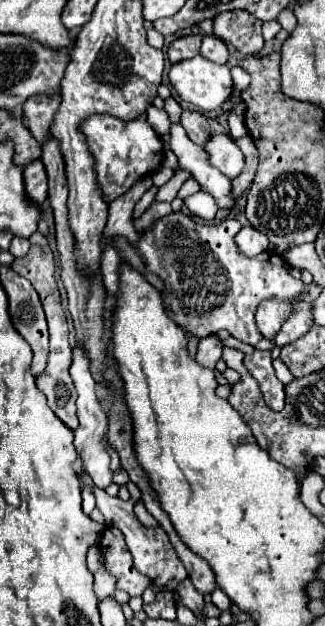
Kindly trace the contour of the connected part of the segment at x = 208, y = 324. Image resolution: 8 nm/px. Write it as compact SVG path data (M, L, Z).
M170 212L144 232L138 232L134 250L154 274L168 276L170 318L180 322L188 338L200 340L228 330L244 344L258 344L264 338L254 318L258 304L268 296L292 298L306 288L300 278L290 274L290 266L276 252L266 250L256 258L244 256L234 242L238 230L240 222L234 218L220 224L196 224L184 212Z

